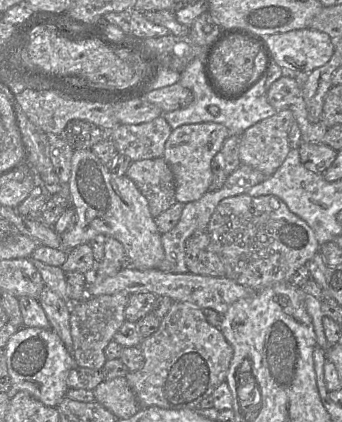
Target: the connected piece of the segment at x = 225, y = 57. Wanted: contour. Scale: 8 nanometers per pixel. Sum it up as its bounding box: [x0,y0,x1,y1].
[209,35,265,94]

